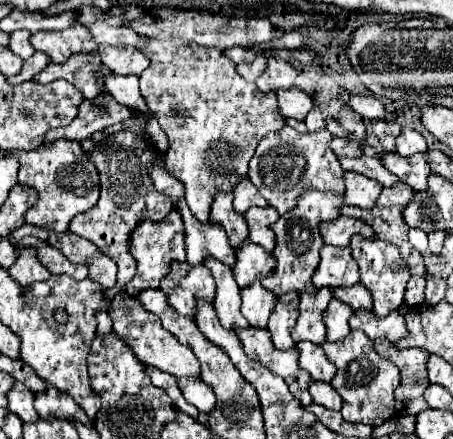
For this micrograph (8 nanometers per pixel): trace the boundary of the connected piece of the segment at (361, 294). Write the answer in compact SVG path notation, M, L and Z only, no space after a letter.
M356 283L352 287L336 287L334 295L344 301L346 305L350 305L354 311L364 309L364 311L372 311L372 297L368 293L368 289L364 289L362 283Z

